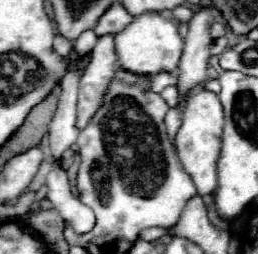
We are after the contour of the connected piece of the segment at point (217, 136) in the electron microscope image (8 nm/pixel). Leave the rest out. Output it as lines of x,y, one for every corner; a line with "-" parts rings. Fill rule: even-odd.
199,90
193,94
183,110
183,122
177,132
177,156
185,168
185,172
193,178
197,192
201,196
213,194
217,188
217,158
221,150
221,134
223,134
223,106
219,96
209,90

